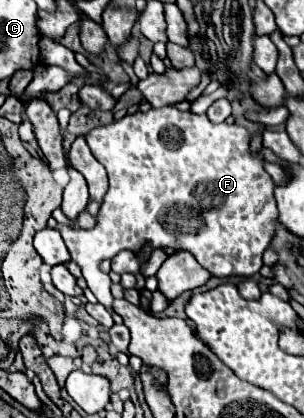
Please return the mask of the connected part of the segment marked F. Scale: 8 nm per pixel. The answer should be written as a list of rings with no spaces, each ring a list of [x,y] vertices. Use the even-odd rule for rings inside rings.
[[[151,108],[147,112],[127,114],[123,120],[109,126],[95,128],[87,134],[87,144],[93,156],[105,166],[109,176],[109,190],[103,198],[97,226],[93,230],[79,230],[63,226],[61,234],[69,248],[71,260],[83,270],[87,288],[99,303],[111,308],[114,297],[112,281],[100,269],[101,260],[113,258],[121,250],[137,252],[143,242],[159,242],[159,246],[189,250],[211,276],[253,276],[261,270],[261,256],[275,234],[277,206],[273,198],[273,180],[263,170],[263,160],[285,162],[267,148],[249,154],[249,132],[236,124],[211,124],[205,114],[181,112],[177,108]]]

